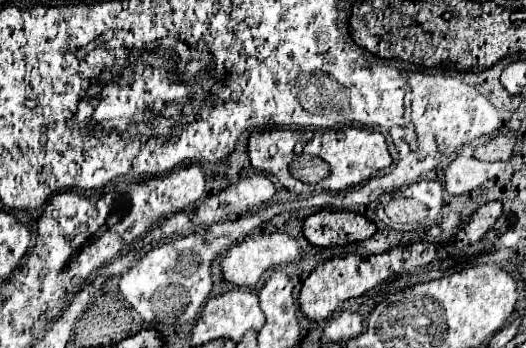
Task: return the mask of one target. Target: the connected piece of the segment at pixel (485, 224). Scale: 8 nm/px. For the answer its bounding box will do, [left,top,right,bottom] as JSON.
[457,202,501,244]

